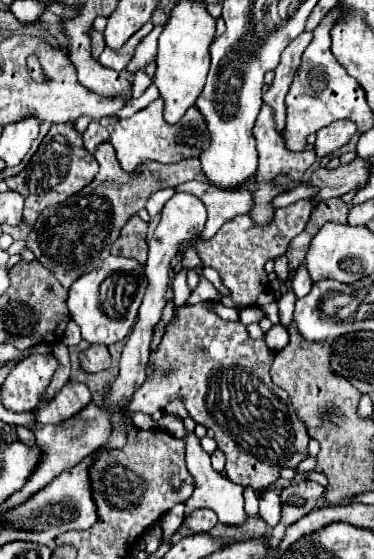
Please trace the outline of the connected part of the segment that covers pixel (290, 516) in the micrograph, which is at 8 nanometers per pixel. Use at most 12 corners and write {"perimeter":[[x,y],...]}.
{"perimeter":[[301,481],[281,491],[281,521],[273,539],[281,539],[285,527],[319,505],[325,487]]}

